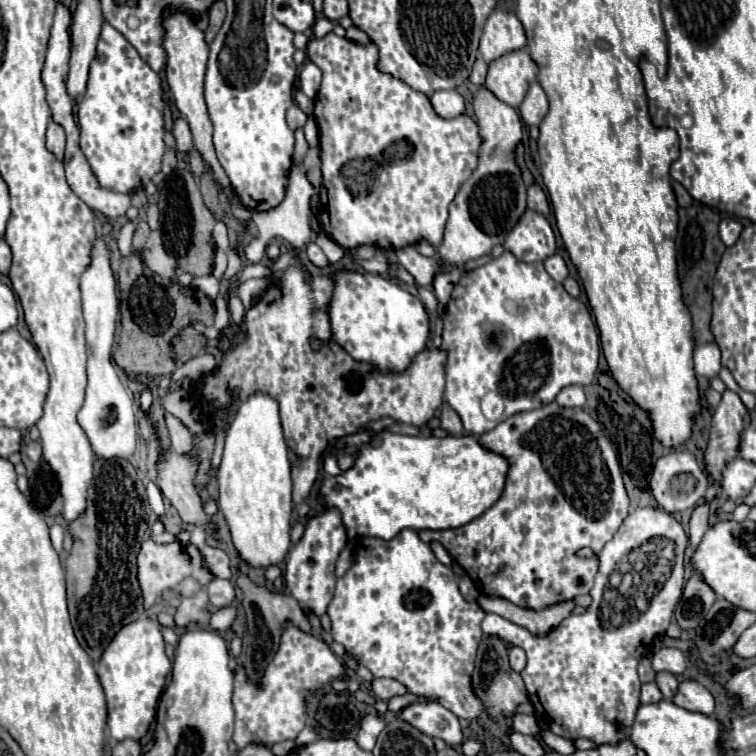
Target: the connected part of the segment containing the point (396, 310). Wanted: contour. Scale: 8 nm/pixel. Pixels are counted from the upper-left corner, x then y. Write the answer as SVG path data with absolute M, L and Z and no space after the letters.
M337 271L331 279L333 295L327 303L331 339L355 361L371 363L381 373L405 371L429 339L429 315L423 303L375 273Z

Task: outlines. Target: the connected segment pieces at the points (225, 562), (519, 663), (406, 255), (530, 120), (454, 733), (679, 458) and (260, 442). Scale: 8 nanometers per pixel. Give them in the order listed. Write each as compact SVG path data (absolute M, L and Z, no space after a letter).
M205 547L203 549L203 557L207 567L221 579L231 579L231 569L229 569L229 557L223 549L219 547Z
M511 647L511 649L509 649L509 661L511 661L513 671L523 671L523 667L525 667L525 663L527 663L525 651L523 651L521 647Z
M403 247L397 251L399 257L399 265L405 267L417 281L417 285L429 287L435 279L437 273L437 263L435 259L427 259L423 255L419 255L413 247Z
M533 81L519 107L519 115L527 125L539 125L541 119L547 115L547 109L549 109L549 101L545 91L537 81Z
M435 701L411 703L401 711L401 717L419 731L425 731L425 735L443 739L447 745L459 745L463 741L459 719L441 703Z
M673 451L669 455L659 457L653 465L651 479L649 479L651 495L669 513L679 513L679 511L685 511L685 509L693 509L703 499L707 487L709 487L709 475L695 461L695 455L691 451Z
M253 393L239 409L227 431L223 459L217 471L219 485L219 511L225 515L225 521L231 531L231 541L239 553L239 557L251 567L269 567L279 565L289 547L291 547L291 461L289 449L283 439L283 429L279 421L277 401L265 393Z

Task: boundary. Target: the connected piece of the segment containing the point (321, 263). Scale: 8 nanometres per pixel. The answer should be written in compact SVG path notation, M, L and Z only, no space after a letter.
M307 245L307 257L309 257L309 261L313 261L313 265L317 265L317 267L321 267L321 269L329 265L325 253L323 253L317 245Z

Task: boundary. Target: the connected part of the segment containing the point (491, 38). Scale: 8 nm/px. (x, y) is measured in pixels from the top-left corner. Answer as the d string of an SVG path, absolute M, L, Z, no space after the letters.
M495 9L483 27L479 45L479 53L485 63L491 63L505 53L523 49L525 45L527 37L521 21L513 13L503 13L501 9Z

